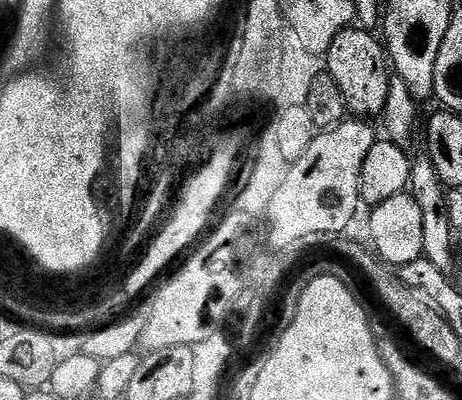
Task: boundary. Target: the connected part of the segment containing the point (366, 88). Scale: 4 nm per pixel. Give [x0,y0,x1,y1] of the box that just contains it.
[325,28,392,120]

